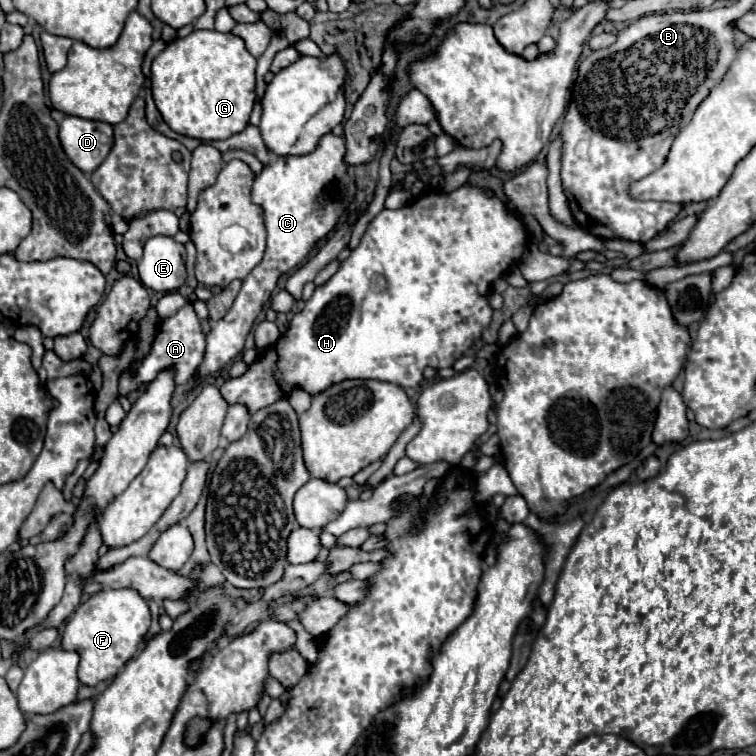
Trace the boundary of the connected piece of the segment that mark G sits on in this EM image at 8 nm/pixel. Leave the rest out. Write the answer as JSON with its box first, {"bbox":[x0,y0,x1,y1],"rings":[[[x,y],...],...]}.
{"bbox":[151,30,257,142],"rings":[[[193,30],[185,38],[175,38],[161,50],[151,64],[151,88],[157,110],[171,130],[197,138],[203,142],[225,140],[239,134],[249,124],[255,102],[255,68],[257,60],[247,52],[245,42],[235,34],[221,34],[217,30]]]}

